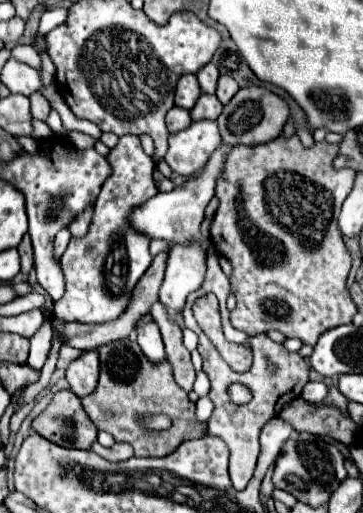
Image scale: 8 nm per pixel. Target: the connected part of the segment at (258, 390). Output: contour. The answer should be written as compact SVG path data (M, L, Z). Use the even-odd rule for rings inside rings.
M209 254L209 276L205 278L203 286L193 294L193 298L187 300L187 306L183 308L183 316L185 316L185 326L191 328L191 330L199 336L199 348L197 348L197 350L199 350L199 354L201 354L201 358L203 358L203 372L205 372L205 374L209 376L209 380L211 380L209 398L213 400L215 410L213 410L213 414L211 414L211 418L209 418L209 422L207 422L209 434L215 434L215 436L219 436L219 438L223 438L223 440L227 442L227 446L229 446L229 450L231 450L231 460L229 460L231 484L235 486L235 490L243 490L243 488L249 484L249 480L251 480L251 476L253 476L253 470L255 470L255 464L257 464L257 456L259 456L259 432L261 432L261 428L263 428L271 418L275 418L275 416L279 414L279 410L281 410L281 406L287 402L287 398L289 398L289 400L297 398L297 394L293 392L297 384L299 384L299 394L301 394L303 386L309 382L309 366L307 366L307 362L305 362L297 352L285 350L281 344L273 342L267 334L247 336L245 332L235 330L235 328L231 326L231 322L229 322L229 310L227 310L227 304L225 304L225 302L227 302L227 296L229 296L229 280L227 280L227 276L223 274L223 270L221 270L221 266L219 266L217 254ZM209 292L213 292L213 294L219 298L219 302L221 302L221 316L223 316L223 332L225 332L225 338L227 338L227 340L235 340L237 344L247 344L247 346L251 348L251 352L253 352L253 366L251 366L247 372L243 372L243 374L237 374L237 372L233 372L233 370L229 368L229 364L227 364L227 362L219 356L219 352L213 348L211 340L205 338L205 334L201 332L201 328L197 326L197 322L193 322L193 314L191 314L191 310L189 310L189 308L191 308L189 302L193 302L197 296L203 296L203 294L209 294ZM269 360L271 360L273 366L275 366L273 370L269 370L269 364L267 364ZM235 382L245 384L245 386L251 390L253 398L251 398L249 404L237 406L237 404L231 402L227 388L229 388L231 384L235 384Z

